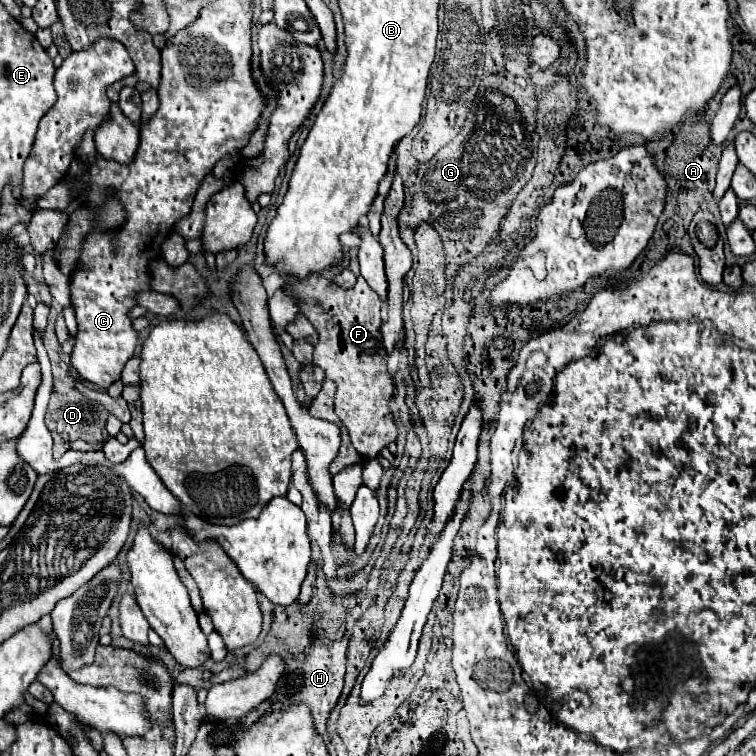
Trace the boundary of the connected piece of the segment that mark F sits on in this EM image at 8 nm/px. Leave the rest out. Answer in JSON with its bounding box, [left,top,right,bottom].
[285,274,397,460]

